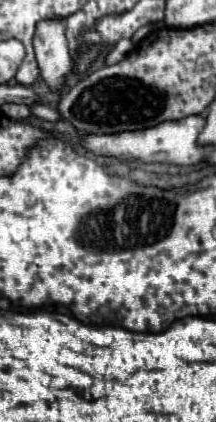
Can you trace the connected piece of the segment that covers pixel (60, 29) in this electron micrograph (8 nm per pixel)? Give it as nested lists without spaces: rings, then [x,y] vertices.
[[[48,17],[36,23],[34,53],[42,79],[54,91],[60,91],[66,81],[66,75],[70,73],[66,17]]]

